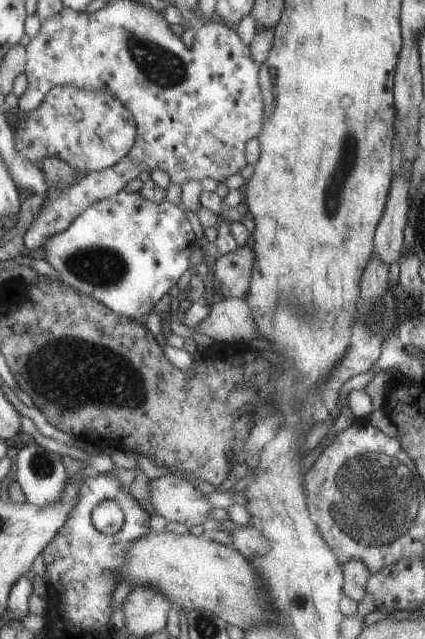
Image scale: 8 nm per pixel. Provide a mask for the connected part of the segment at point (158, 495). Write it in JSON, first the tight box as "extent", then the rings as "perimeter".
{"extent":[148,473,212,528],"perimeter":[[[168,473],[150,480],[148,489],[151,491],[151,503],[154,506],[154,514],[163,517],[166,522],[176,521],[176,523],[183,523],[188,528],[192,525],[203,525],[211,512],[212,508],[204,493],[195,486],[193,487],[192,481],[186,479],[186,477]]]}

